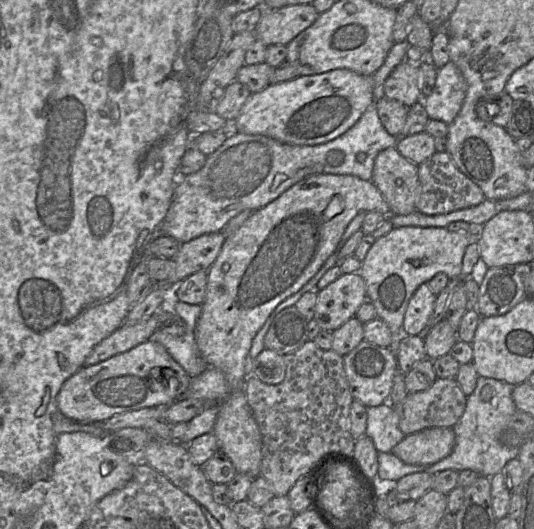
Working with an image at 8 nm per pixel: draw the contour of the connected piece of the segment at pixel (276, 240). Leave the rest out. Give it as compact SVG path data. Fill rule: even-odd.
M315 174L293 185L277 199L253 212L244 224L227 237L216 261L208 269L208 282L201 315L195 325L194 339L208 368L222 371L231 394L221 404L213 434L237 473L256 478L261 474L262 436L249 407L245 384L252 371L252 341L273 310L289 296L298 292L320 270L336 251L344 232L360 212L379 212L386 216L391 210L372 181L353 175Z

